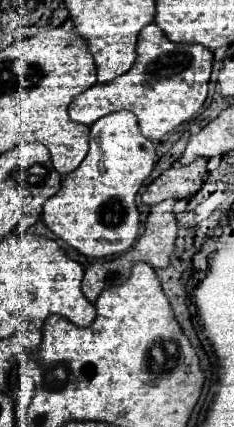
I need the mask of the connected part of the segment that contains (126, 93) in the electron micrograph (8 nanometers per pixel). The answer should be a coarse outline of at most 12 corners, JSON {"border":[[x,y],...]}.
{"border":[[139,32],[133,68],[75,96],[93,124],[131,110],[161,140],[203,108],[213,52]]}

